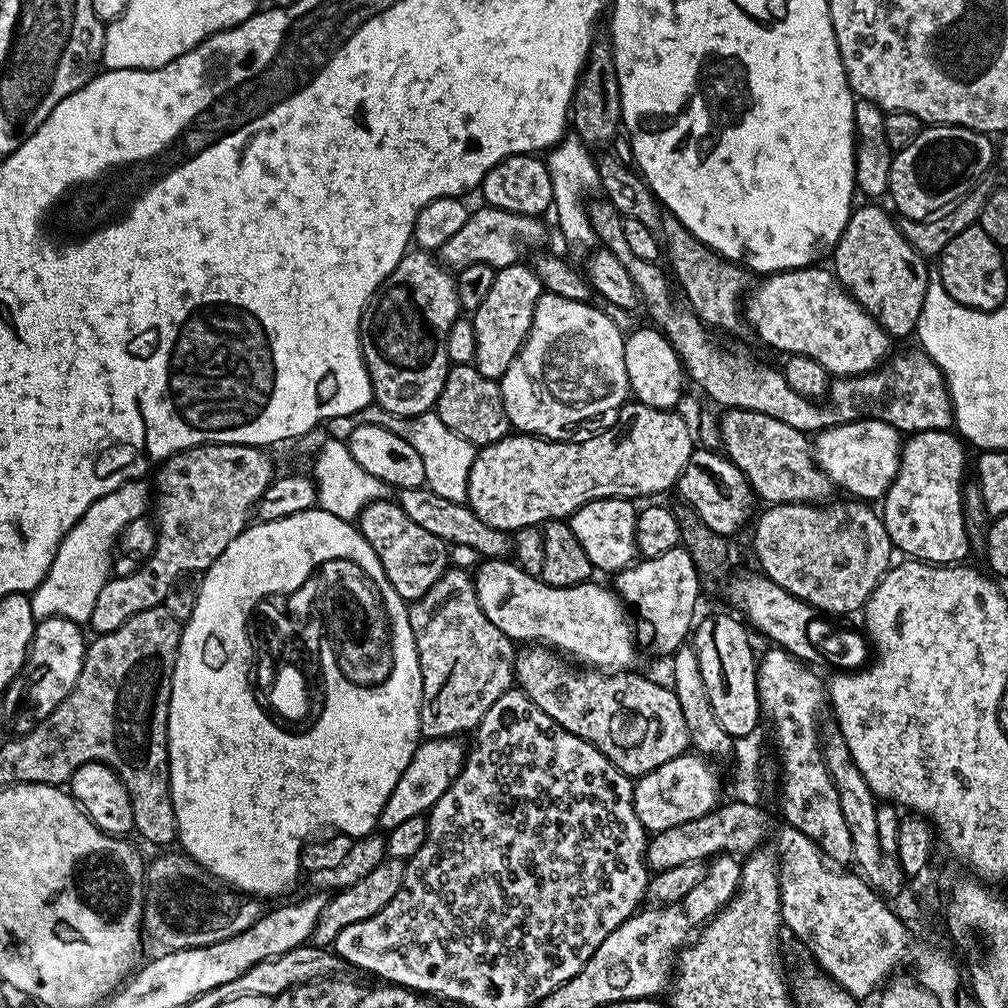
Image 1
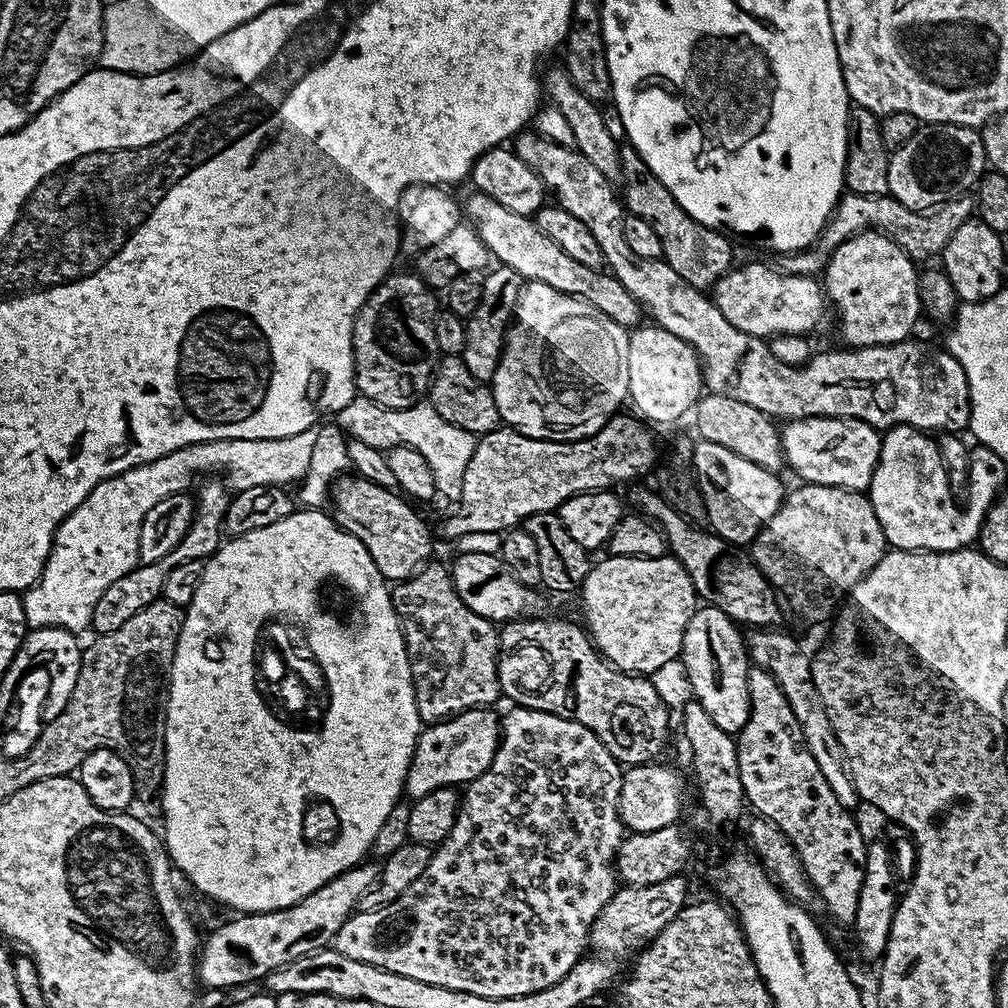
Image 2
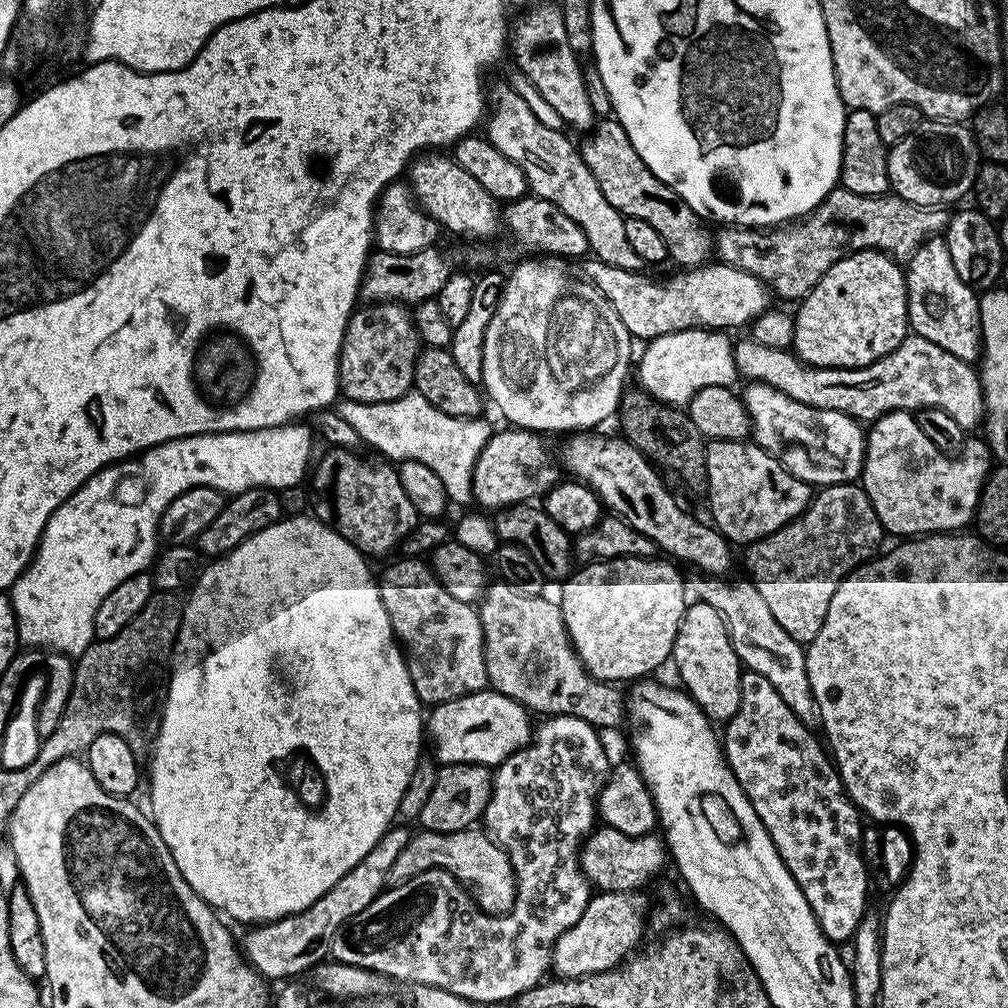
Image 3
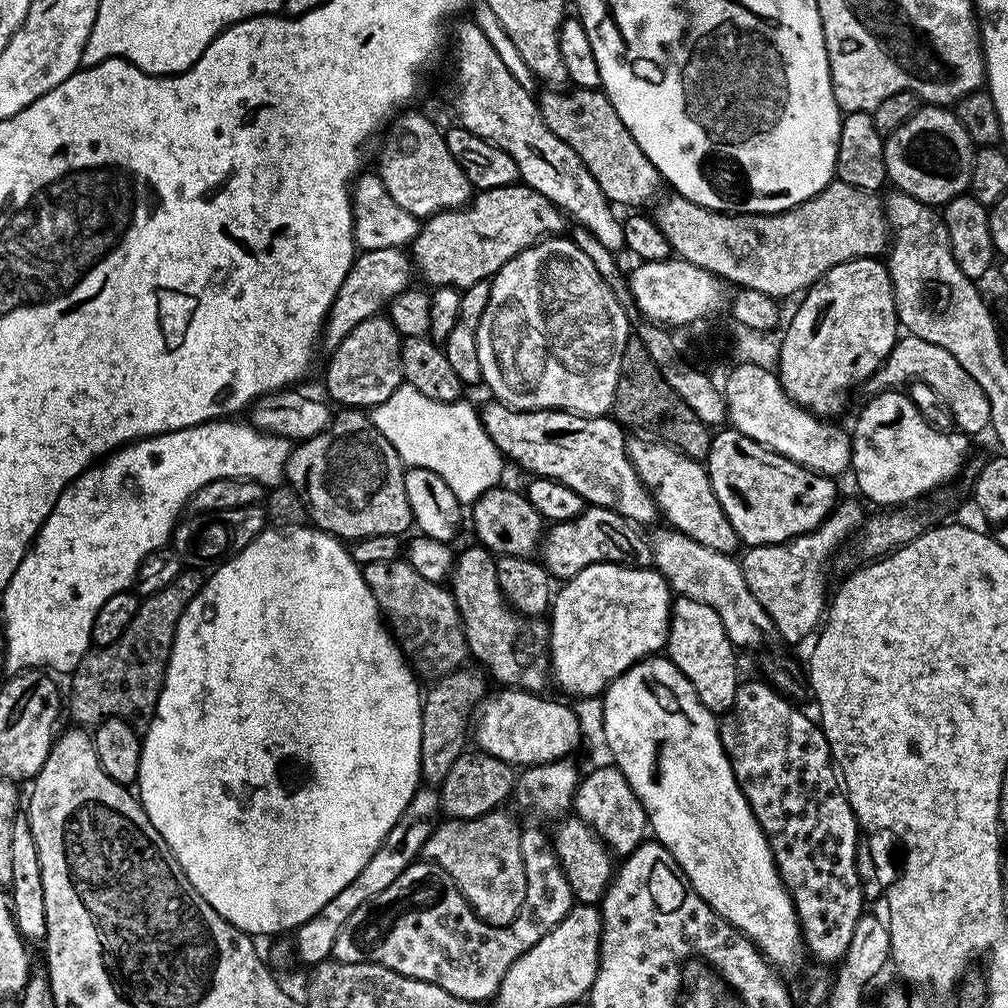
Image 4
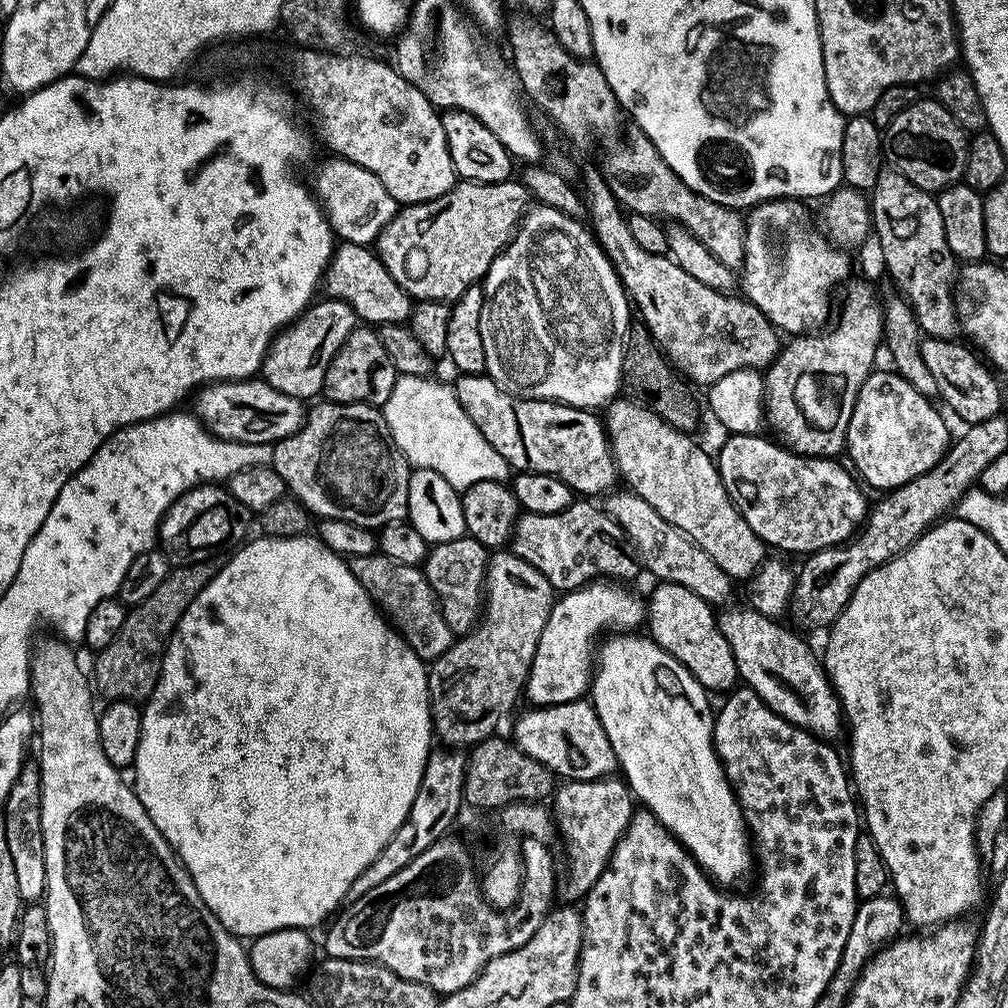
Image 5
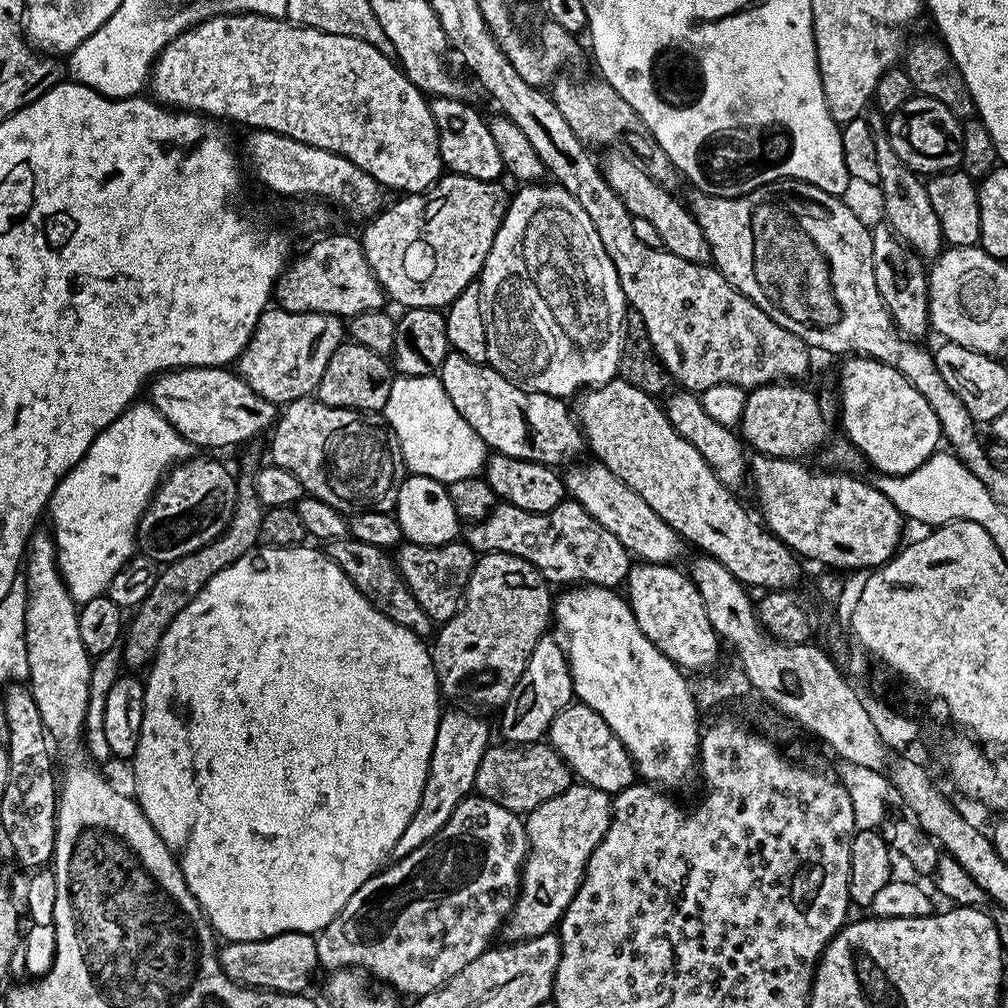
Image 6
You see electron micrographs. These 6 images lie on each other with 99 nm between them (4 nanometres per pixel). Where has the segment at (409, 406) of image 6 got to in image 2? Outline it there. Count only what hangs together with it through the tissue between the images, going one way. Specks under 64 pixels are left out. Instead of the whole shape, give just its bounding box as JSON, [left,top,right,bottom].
[334,395,477,502]

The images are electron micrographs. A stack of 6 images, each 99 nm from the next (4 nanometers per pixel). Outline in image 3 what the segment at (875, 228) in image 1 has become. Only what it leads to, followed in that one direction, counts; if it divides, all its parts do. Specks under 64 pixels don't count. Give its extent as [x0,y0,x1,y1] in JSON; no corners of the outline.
[791,248,910,368]

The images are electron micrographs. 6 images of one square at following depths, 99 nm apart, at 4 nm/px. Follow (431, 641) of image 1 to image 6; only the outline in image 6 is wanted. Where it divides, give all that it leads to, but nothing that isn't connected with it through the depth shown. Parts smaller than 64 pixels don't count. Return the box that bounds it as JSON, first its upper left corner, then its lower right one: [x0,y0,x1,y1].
[326,538,433,638]

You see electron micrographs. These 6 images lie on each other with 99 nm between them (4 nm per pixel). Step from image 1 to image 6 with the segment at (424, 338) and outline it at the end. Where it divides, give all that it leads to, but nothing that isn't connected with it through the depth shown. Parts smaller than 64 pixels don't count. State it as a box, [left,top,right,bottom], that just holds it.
[314,342,394,414]

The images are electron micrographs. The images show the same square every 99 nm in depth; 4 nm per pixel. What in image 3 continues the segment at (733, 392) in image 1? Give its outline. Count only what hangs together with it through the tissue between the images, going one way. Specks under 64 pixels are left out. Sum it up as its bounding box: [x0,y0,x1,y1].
[486,82,986,430]

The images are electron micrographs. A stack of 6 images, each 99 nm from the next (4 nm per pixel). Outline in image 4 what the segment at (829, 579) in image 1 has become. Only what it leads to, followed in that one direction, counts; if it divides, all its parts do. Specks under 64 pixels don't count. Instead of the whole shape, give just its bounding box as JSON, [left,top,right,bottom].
[739,499,866,644]

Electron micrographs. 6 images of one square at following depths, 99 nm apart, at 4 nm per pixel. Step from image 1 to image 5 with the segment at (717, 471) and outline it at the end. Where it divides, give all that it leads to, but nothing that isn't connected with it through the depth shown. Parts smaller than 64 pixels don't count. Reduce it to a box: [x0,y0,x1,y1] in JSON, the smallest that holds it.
[715,435,870,554]

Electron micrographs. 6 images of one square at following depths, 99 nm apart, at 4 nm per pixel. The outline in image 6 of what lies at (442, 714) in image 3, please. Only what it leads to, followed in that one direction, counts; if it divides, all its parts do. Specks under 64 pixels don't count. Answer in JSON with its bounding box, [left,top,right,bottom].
[546,702,638,794]

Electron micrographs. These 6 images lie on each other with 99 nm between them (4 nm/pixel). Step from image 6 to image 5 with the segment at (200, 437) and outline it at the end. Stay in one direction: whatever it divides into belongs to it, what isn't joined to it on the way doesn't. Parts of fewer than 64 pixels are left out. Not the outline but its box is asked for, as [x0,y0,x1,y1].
[194,378,305,444]

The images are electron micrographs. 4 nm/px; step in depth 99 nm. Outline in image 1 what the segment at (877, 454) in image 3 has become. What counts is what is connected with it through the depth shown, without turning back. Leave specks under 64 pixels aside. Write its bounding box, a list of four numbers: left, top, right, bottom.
[882,430,969,566]

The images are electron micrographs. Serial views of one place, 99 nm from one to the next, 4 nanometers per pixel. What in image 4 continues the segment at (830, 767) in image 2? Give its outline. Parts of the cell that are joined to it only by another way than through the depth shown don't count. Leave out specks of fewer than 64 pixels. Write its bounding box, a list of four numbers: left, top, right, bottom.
[650,526,777,649]

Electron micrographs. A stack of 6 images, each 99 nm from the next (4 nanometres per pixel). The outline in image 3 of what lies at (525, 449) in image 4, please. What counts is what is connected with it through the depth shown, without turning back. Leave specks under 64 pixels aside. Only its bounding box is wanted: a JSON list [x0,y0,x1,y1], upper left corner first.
[563,430,732,576]

